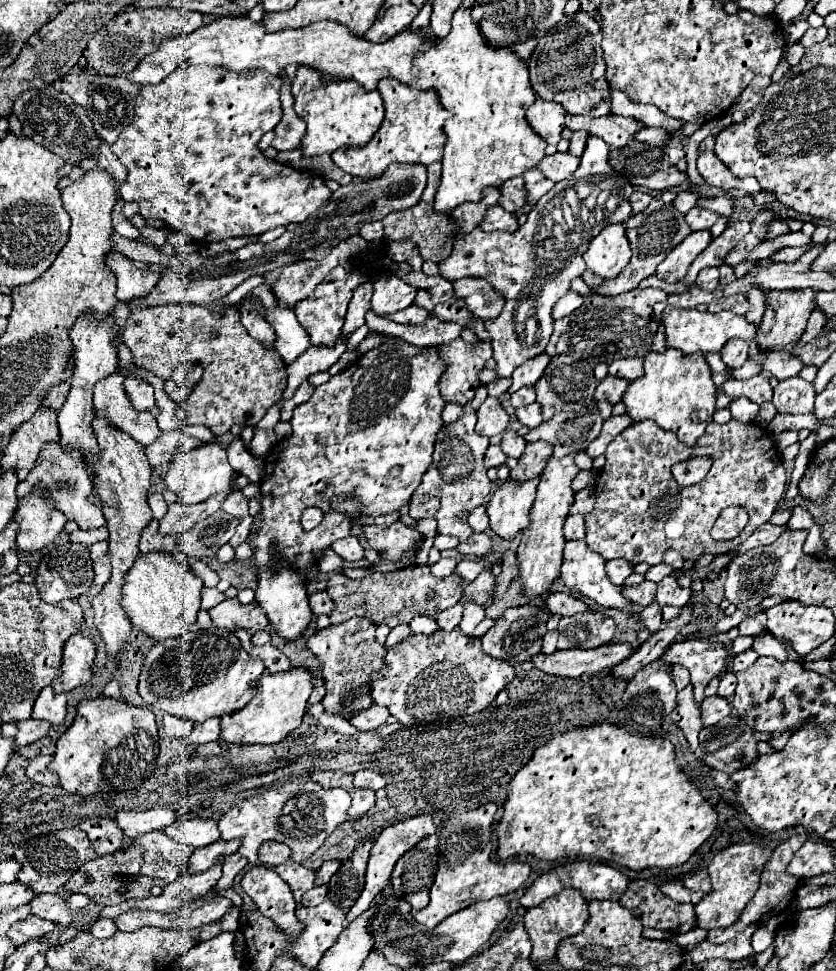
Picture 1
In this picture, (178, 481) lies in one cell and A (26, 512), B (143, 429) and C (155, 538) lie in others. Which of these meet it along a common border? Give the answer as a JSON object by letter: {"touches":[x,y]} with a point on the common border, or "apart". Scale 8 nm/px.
{"A":"apart","B":"apart","C":"apart"}

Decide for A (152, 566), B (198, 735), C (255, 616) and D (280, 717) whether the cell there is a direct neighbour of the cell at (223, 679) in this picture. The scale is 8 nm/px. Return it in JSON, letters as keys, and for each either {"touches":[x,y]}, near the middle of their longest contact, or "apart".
{"A":{"touches":[175,636]},"B":{"touches":[207,719]},"C":{"touches":[223,628]},"D":{"touches":[249,700]}}

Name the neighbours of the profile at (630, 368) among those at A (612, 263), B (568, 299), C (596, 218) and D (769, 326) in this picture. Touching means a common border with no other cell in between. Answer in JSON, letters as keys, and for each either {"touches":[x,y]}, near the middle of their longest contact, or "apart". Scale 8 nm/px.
{"A":"apart","B":"apart","C":"apart","D":"apart"}

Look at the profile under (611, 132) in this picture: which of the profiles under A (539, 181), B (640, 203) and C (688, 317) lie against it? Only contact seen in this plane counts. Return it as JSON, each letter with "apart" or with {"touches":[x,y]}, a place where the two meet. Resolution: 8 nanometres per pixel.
{"A":"apart","B":"apart","C":"apart"}

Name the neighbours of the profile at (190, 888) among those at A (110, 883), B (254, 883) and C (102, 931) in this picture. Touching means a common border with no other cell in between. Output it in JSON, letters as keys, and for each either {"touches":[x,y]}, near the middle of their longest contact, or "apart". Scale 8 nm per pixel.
{"A":{"touches":[125,900]},"B":"apart","C":{"touches":[105,917]}}

